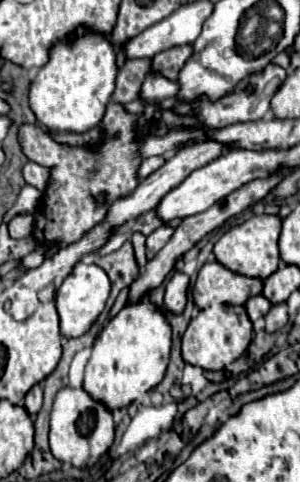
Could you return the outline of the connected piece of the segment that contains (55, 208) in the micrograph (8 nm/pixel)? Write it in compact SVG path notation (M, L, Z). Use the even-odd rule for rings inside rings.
M109 102L103 118L103 126L107 132L107 138L97 150L91 150L89 146L67 146L57 144L39 124L21 124L19 138L23 152L29 160L51 168L51 180L47 190L43 192L41 204L35 212L35 232L39 244L55 244L47 256L55 254L59 248L77 242L87 230L91 230L95 224L99 224L111 202L115 202L121 196L131 194L139 180L137 180L137 168L141 164L141 158L137 156L137 136L135 136L135 120L137 114L127 114L121 104ZM101 192L109 192L107 206L99 206L97 198Z

